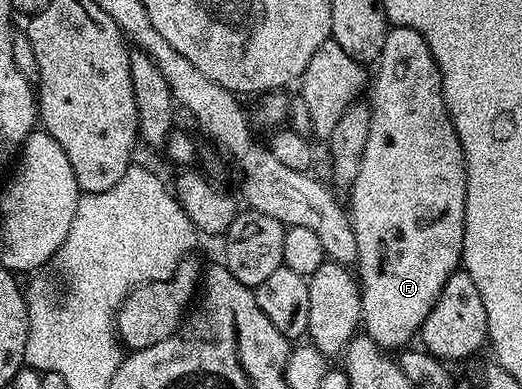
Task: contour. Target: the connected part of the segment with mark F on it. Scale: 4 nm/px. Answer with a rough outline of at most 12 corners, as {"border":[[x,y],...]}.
{"border":[[390,27],[348,189],[361,323],[421,331],[462,267],[465,155]]}

